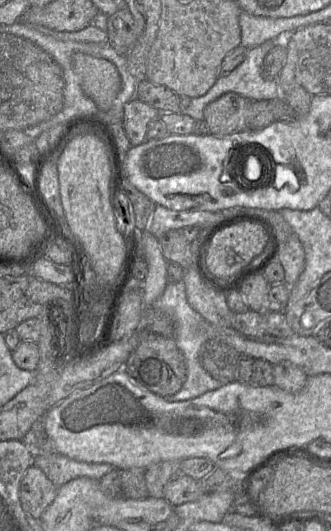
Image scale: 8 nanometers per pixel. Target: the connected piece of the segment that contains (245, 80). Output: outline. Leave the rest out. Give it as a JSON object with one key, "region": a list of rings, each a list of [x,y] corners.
{"region":[[[282,33],[279,37],[273,40],[266,41],[265,43],[249,48],[247,50],[245,59],[238,65],[233,71],[229,72],[227,75],[220,75],[215,84],[208,90],[208,92],[200,97],[195,97],[191,99],[190,105],[182,109],[182,112],[196,121],[204,120],[204,109],[205,107],[219,98],[220,96],[228,93],[234,92],[239,94],[250,101],[260,101],[260,100],[274,100],[281,98],[281,90],[277,84],[276,80],[266,79],[264,77],[264,61],[268,52],[276,44],[285,44],[284,38],[290,37],[292,33]]]}

